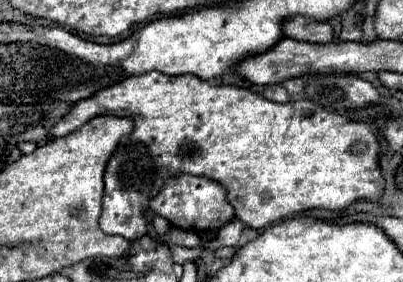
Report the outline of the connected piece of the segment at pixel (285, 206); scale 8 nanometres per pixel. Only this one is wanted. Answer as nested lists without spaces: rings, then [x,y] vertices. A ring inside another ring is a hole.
[[[151,71],[123,79],[121,83],[105,87],[93,97],[75,103],[71,113],[51,129],[51,137],[67,135],[97,115],[135,119],[133,133],[121,141],[121,149],[115,151],[107,163],[105,209],[99,219],[101,231],[107,235],[119,235],[127,241],[137,241],[147,235],[143,211],[169,175],[177,177],[181,173],[191,173],[219,181],[227,189],[237,219],[251,229],[263,229],[265,225],[273,225],[309,209],[345,211],[355,201],[379,201],[385,193],[385,179],[379,167],[379,141],[371,125],[363,119],[351,121],[345,115],[327,111],[307,99],[275,103],[249,87],[209,85],[193,75],[169,77]]]

